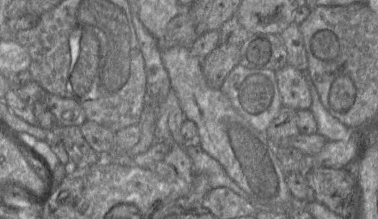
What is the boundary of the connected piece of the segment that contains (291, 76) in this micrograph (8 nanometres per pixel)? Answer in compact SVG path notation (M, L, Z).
M287 64L276 71L276 80L283 106L295 111L310 109L312 97L301 71Z

